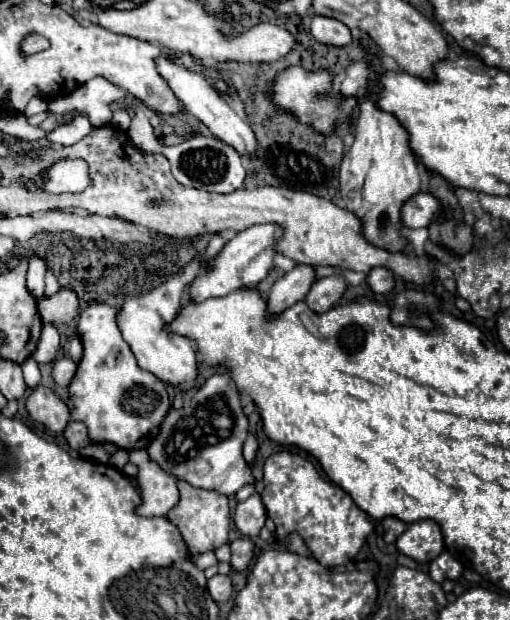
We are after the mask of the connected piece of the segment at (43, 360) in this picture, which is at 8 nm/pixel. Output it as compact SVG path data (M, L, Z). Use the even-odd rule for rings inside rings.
M43 324L37 350L33 352L35 362L37 362L37 364L51 364L51 362L55 362L59 348L61 348L59 332L55 330L53 324Z

